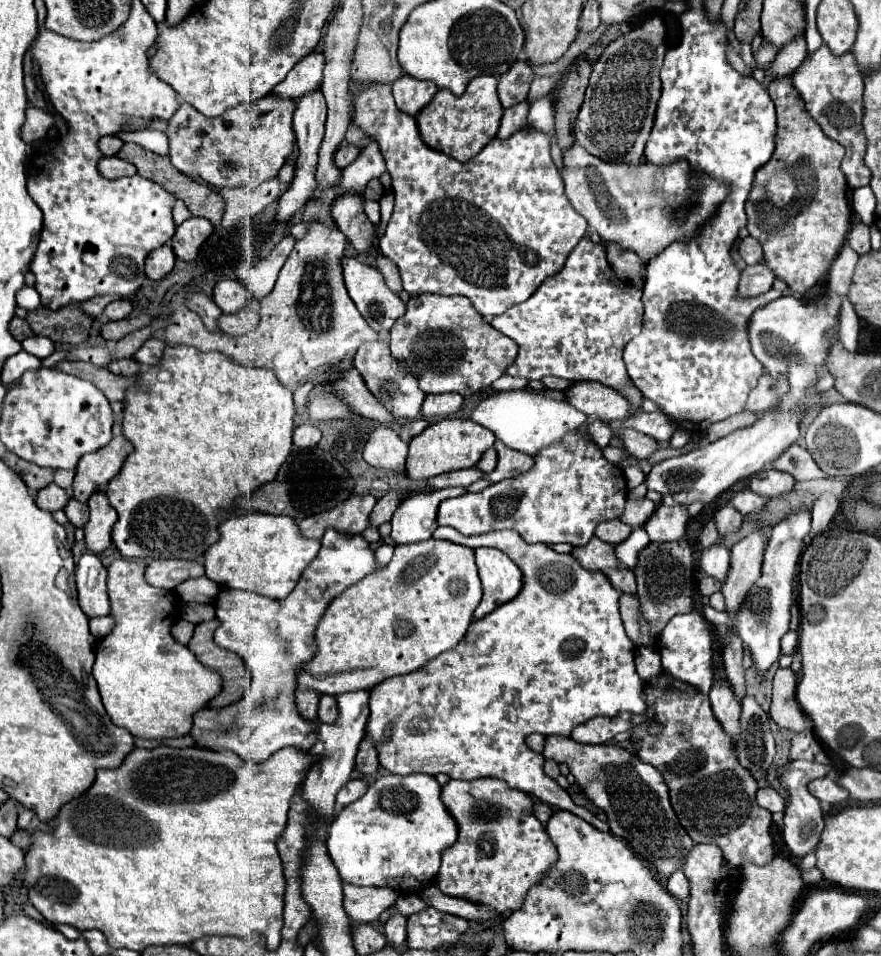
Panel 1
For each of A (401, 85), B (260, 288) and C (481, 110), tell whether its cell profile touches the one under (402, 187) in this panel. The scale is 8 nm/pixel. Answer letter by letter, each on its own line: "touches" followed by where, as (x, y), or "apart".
A: touches (397, 106)
B: apart
C: touches (446, 153)

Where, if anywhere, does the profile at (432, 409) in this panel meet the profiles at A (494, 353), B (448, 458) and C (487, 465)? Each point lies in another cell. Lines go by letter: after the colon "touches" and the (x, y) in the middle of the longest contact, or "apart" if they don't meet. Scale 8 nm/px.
A: touches (446, 392)
B: touches (441, 418)
C: apart

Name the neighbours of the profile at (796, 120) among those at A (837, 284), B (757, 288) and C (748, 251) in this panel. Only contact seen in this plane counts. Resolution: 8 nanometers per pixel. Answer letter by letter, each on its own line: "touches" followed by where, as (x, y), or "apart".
A: touches (835, 258)
B: touches (769, 269)
C: touches (760, 244)

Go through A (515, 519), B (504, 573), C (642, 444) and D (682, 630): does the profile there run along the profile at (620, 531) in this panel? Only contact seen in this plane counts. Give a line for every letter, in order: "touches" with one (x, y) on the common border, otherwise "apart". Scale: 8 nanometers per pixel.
A: touches (604, 521)
B: apart
C: apart
D: apart

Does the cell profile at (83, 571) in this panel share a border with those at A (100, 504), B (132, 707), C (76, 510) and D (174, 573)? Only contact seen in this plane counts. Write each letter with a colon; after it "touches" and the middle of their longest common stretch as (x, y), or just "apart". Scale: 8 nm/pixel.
A: touches (93, 553)
B: touches (107, 592)
C: apart
D: apart

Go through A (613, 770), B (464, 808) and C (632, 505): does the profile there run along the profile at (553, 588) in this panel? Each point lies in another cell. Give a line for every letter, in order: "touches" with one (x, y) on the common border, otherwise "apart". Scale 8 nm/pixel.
A: touches (557, 734)
B: touches (499, 779)
C: apart

